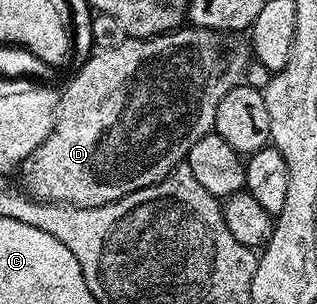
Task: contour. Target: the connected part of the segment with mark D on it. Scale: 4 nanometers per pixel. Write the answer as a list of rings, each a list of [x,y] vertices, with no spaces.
[[[185,29],[156,34],[153,38],[126,37],[119,48],[97,50],[82,64],[65,91],[60,91],[52,132],[20,167],[24,189],[32,197],[43,202],[65,202],[68,206],[111,204],[166,178],[188,159],[195,140],[214,133],[219,100],[242,85],[251,61],[251,47],[237,32]]]

